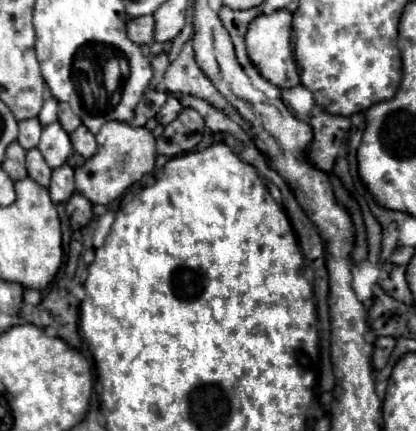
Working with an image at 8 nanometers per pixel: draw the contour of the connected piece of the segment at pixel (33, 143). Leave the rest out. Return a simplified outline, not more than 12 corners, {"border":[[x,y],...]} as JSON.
{"border":[[38,118],[20,120],[18,144],[36,148],[42,132]]}

